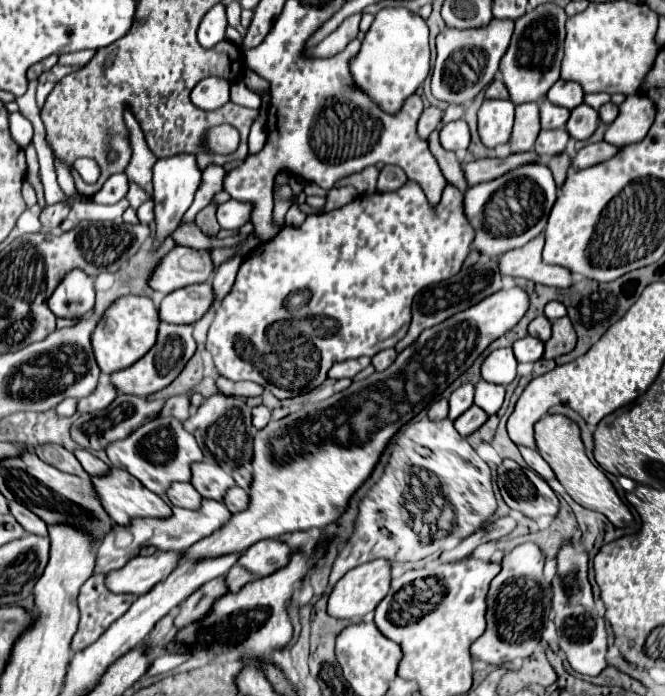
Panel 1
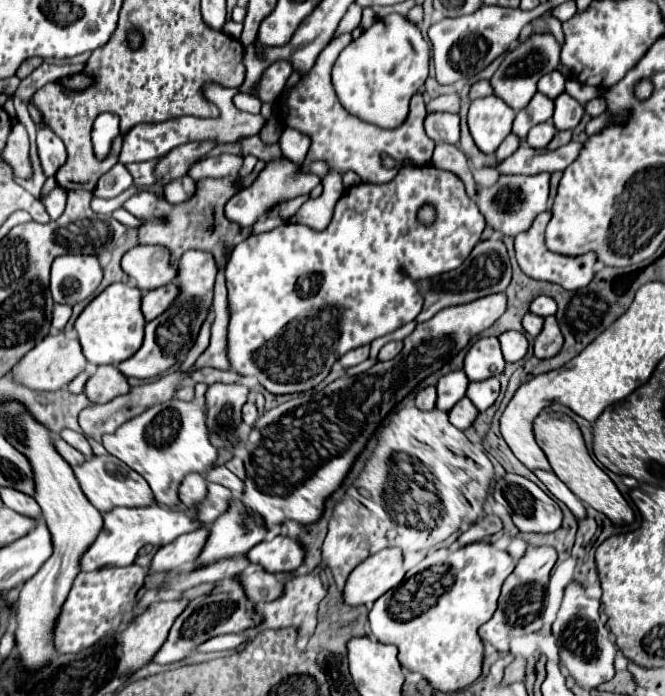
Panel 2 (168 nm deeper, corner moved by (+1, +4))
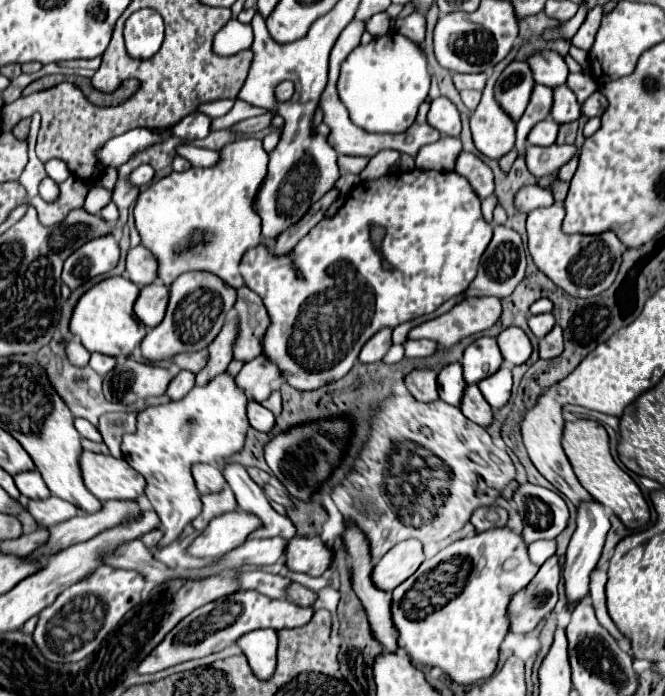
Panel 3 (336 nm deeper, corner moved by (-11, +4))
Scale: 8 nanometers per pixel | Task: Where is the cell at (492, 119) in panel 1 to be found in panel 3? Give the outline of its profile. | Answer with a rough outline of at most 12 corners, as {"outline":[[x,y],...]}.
{"outline":[[522,42],[494,67],[470,118],[474,146],[500,160],[514,148],[514,122],[492,86]]}

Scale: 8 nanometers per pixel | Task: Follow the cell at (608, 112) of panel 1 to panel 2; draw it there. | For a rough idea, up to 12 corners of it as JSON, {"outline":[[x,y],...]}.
{"outline":[[594,98],[584,106],[586,114],[600,116],[606,112],[606,100]]}

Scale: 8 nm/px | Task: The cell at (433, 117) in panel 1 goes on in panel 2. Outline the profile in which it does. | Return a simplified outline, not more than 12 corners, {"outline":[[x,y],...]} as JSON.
{"outline":[[458,94],[438,96],[426,104],[428,112],[458,112]]}

